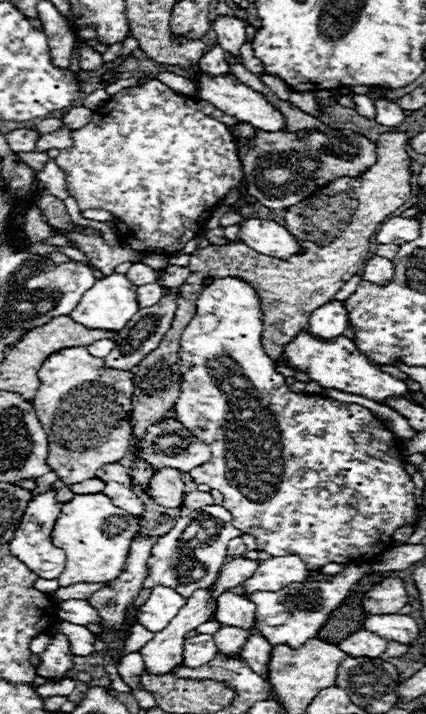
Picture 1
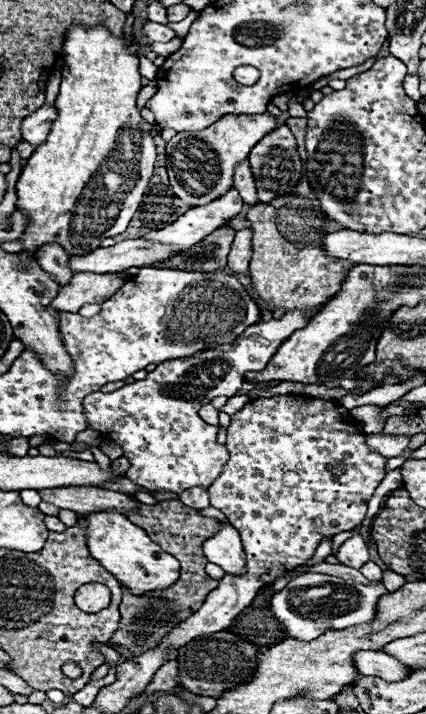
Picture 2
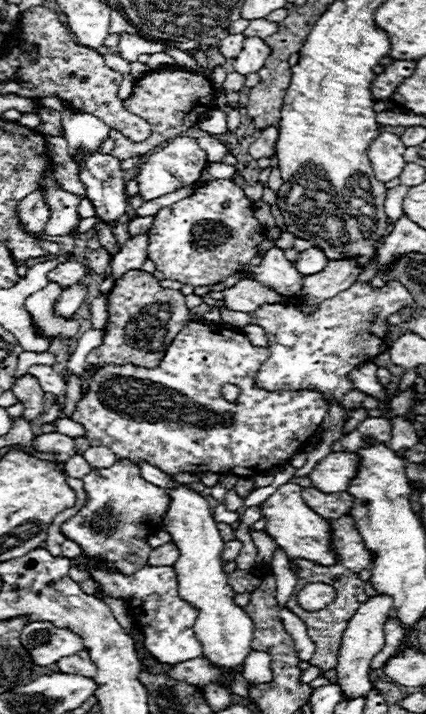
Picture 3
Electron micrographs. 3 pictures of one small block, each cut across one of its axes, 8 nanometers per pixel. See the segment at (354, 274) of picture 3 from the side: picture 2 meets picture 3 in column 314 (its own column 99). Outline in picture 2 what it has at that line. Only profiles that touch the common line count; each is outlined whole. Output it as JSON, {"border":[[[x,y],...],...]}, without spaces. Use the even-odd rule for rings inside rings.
{"border":[[[124,272],[116,274],[74,274],[68,286],[64,286],[52,302],[58,312],[78,312],[84,304],[102,304],[108,300],[128,276]]]}

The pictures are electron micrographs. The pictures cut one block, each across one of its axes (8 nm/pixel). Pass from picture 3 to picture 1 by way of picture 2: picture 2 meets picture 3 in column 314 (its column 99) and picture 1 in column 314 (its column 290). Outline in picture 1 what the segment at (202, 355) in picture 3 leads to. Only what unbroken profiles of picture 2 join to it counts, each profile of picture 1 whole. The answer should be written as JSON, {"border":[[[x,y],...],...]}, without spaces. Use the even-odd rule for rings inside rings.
{"border":[[[330,300],[318,310],[314,310],[308,322],[308,330],[322,340],[342,336],[346,328],[348,328],[348,310],[340,300]]]}

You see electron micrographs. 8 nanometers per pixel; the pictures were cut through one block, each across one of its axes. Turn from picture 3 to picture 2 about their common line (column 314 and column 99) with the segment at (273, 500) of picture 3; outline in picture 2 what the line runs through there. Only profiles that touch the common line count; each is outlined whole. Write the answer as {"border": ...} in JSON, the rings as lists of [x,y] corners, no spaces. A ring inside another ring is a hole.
{"border":[[[114,510],[96,512],[84,516],[84,520],[88,522],[86,534],[90,554],[120,582],[120,586],[132,590],[132,594],[146,594],[152,590],[164,590],[172,586],[172,582],[176,582],[180,570],[176,558],[160,550],[160,546],[156,546],[148,538],[148,534],[132,524],[124,514],[118,514]]]}

